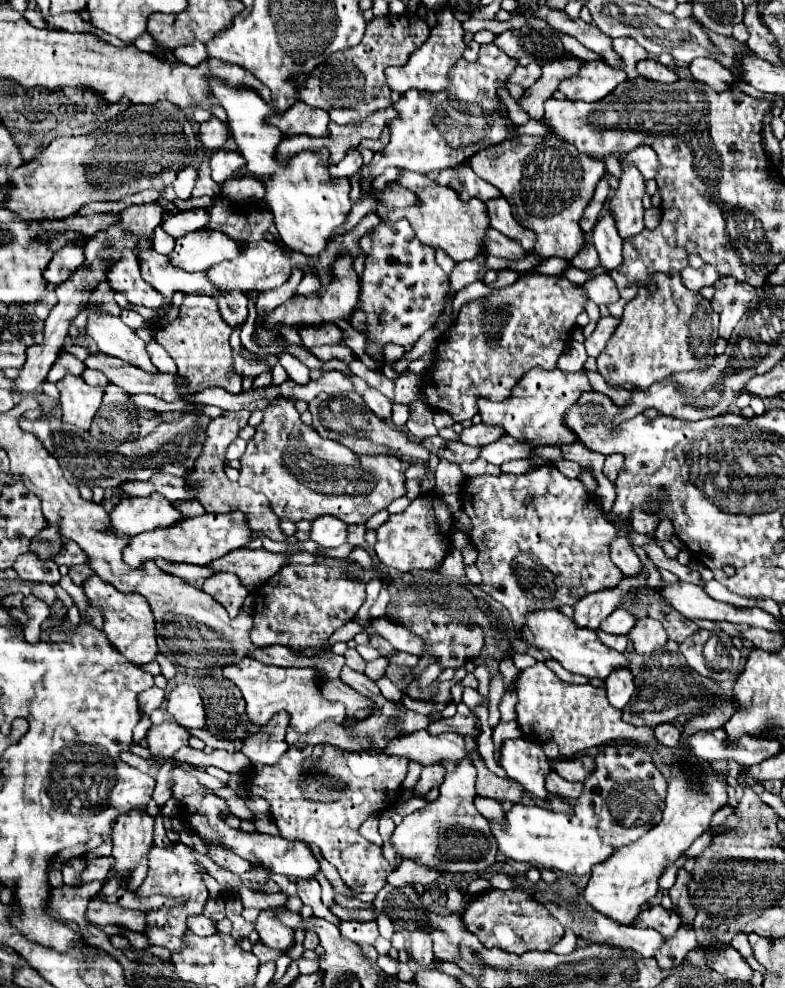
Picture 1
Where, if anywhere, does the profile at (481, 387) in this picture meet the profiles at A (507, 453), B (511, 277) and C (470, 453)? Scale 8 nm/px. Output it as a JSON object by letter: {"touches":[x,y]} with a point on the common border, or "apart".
{"A":"apart","B":{"touches":[506,285]},"C":"apart"}

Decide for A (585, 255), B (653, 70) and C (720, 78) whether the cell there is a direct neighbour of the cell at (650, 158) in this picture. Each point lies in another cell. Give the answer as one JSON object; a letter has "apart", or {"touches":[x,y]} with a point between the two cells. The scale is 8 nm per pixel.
{"A":"apart","B":"apart","C":"apart"}

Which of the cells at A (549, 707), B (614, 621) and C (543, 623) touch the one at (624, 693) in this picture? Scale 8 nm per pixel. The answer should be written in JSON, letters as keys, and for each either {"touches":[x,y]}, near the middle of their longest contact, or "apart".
{"A":{"touches":[609,702]},"B":"apart","C":{"touches":[615,670]}}

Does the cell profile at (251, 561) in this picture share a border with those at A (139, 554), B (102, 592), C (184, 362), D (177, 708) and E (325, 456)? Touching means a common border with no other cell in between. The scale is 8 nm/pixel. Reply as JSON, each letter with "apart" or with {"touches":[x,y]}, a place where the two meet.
{"A":{"touches":[225,555]},"B":"apart","C":"apart","D":"apart","E":"apart"}

